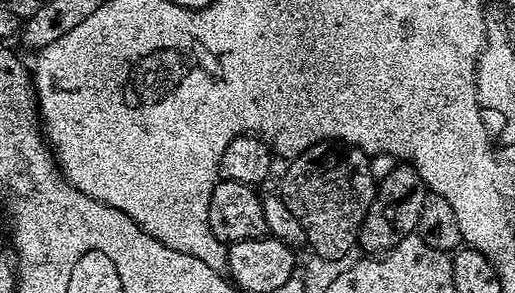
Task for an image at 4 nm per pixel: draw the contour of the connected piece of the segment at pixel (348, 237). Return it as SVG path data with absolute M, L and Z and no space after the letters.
M325 143L302 151L291 158L287 165L288 170L280 181L278 194L302 225L307 248L312 248L324 261L336 261L339 257L346 256L352 248L355 250L360 239L360 228L366 219L366 211L370 211L376 198L378 182L374 179L374 175L370 175L369 154L355 149L352 145Z

